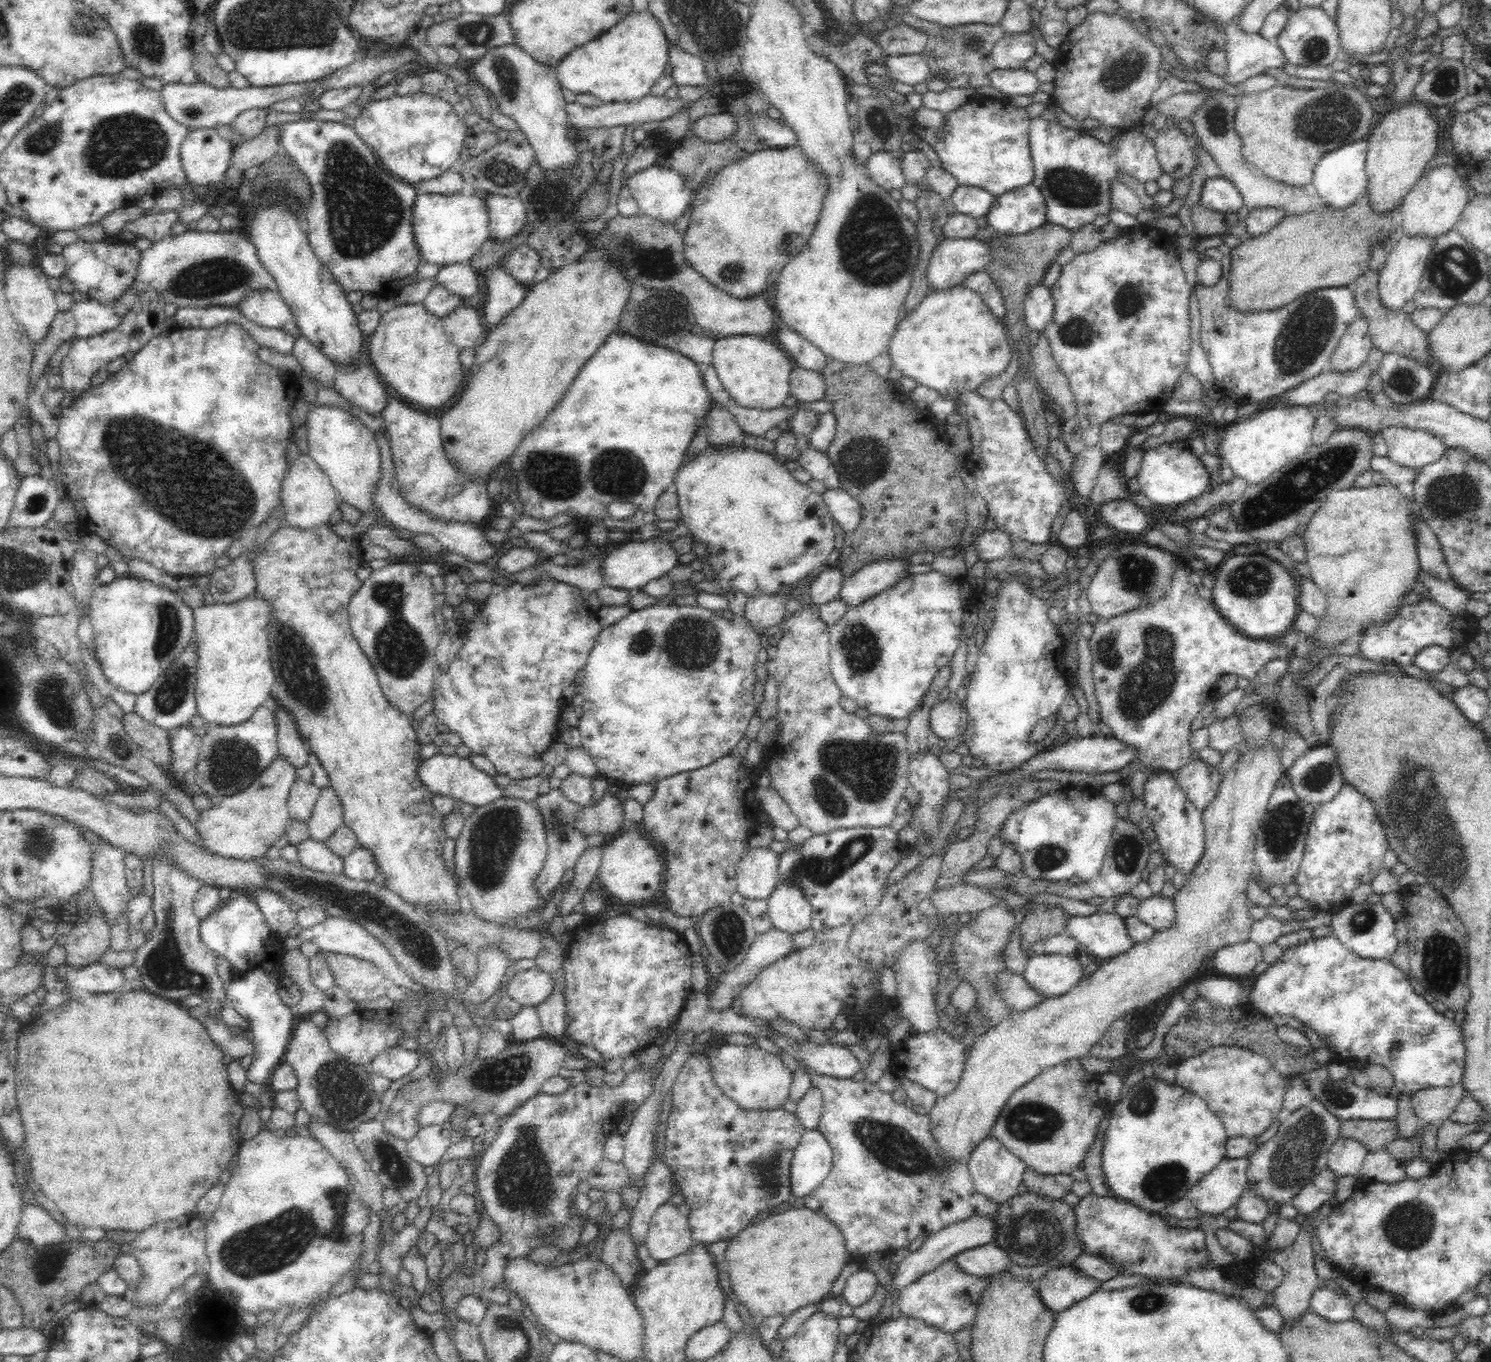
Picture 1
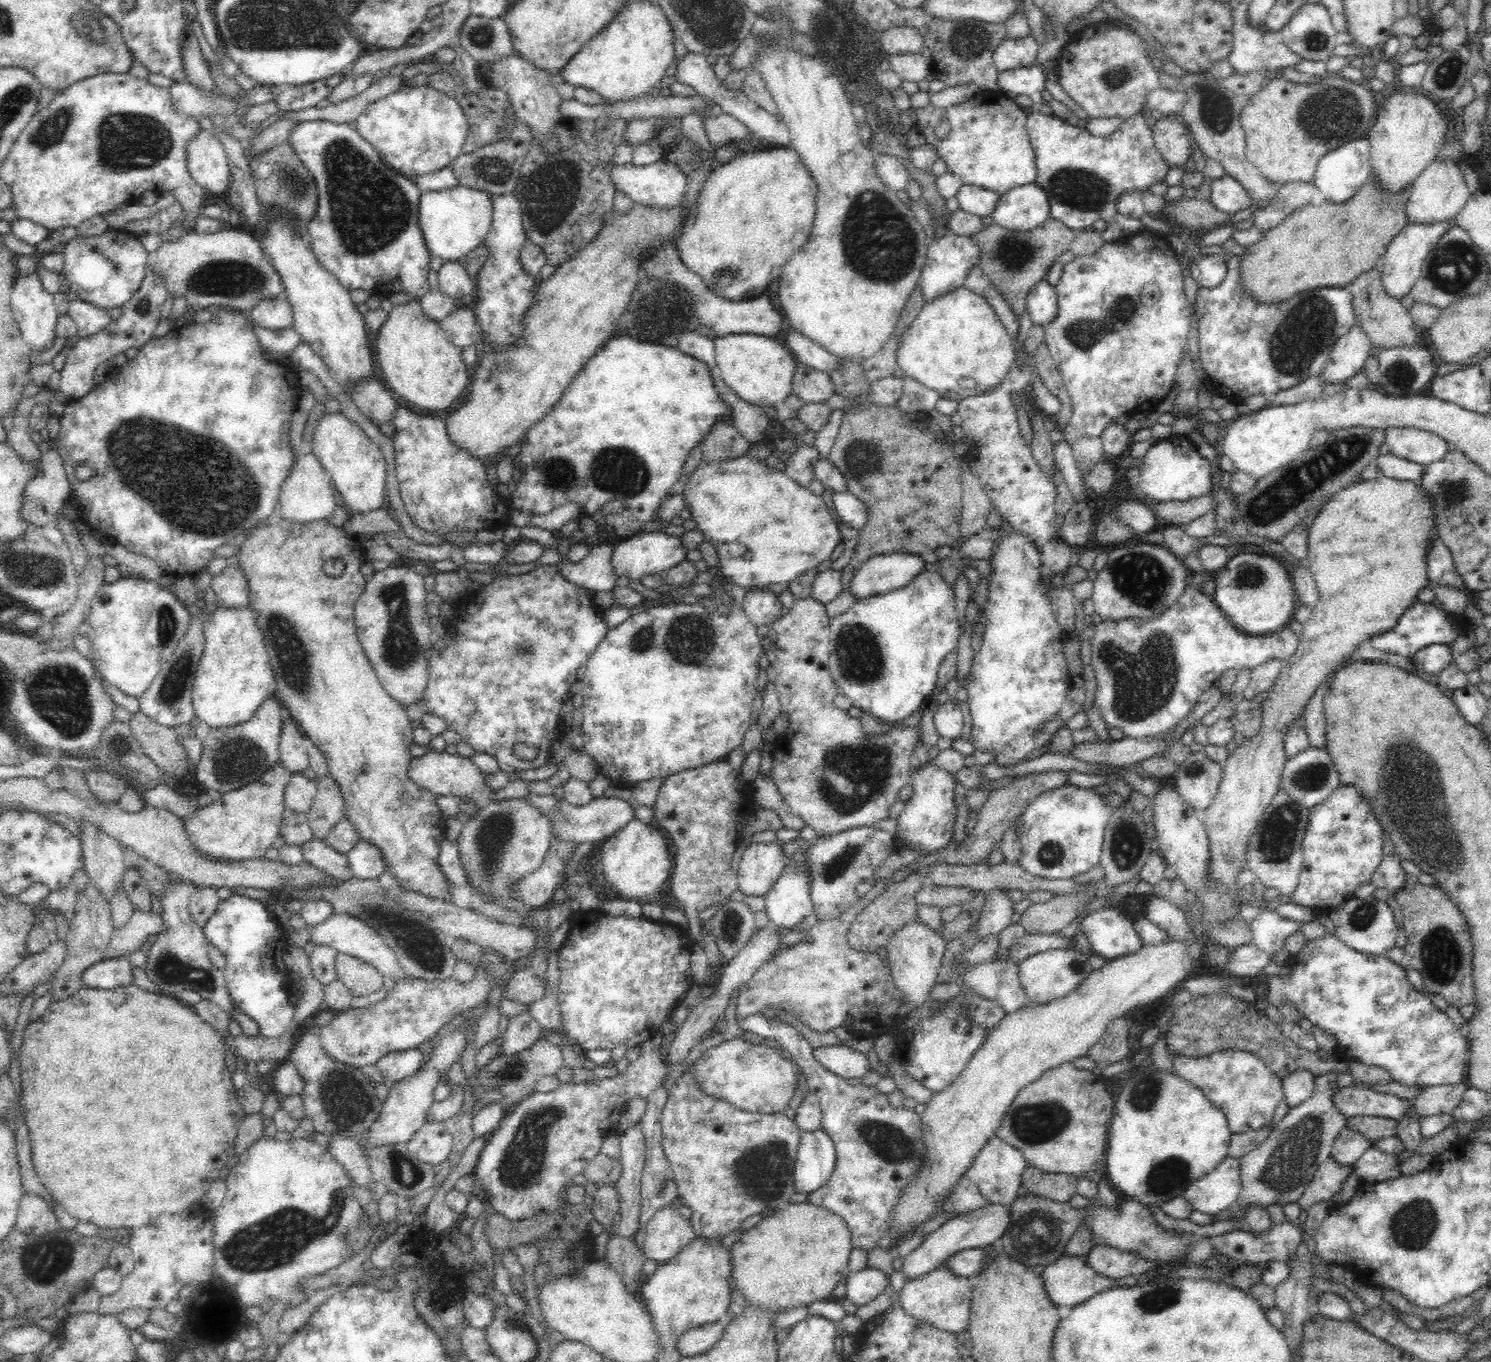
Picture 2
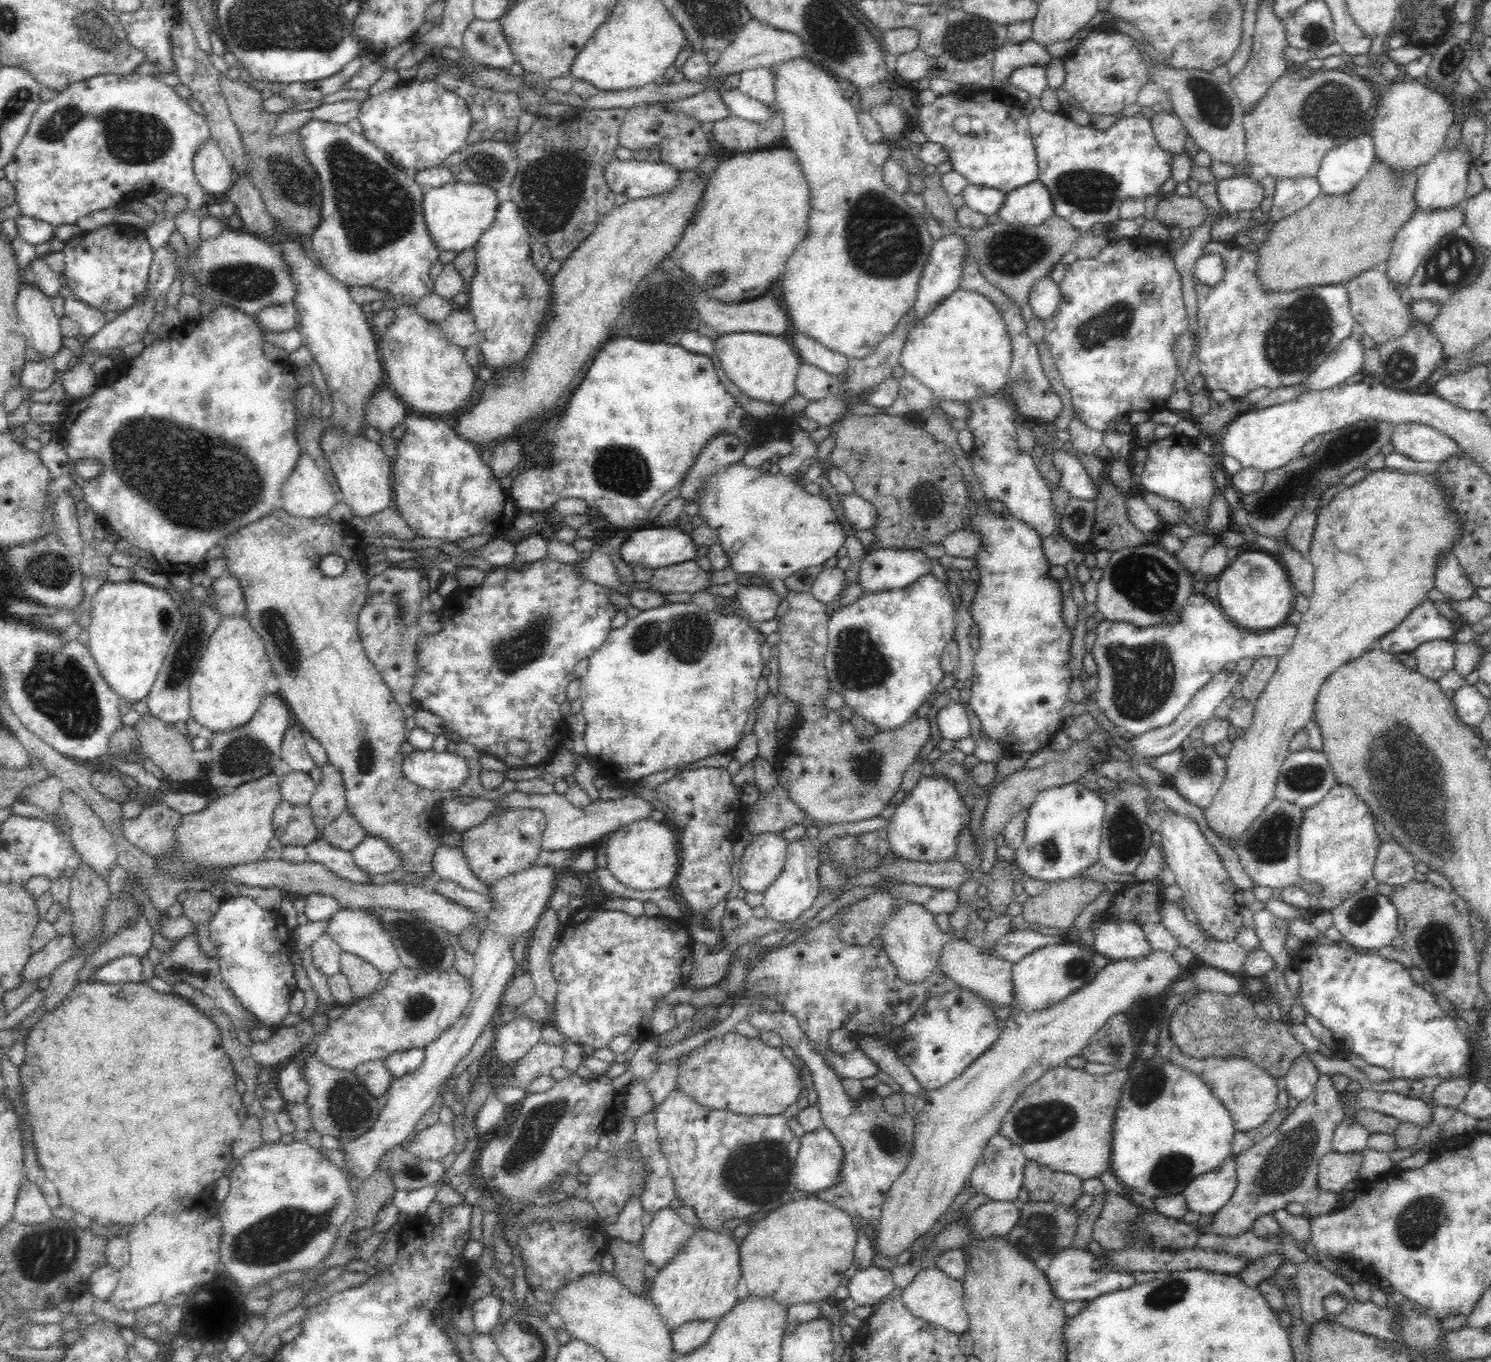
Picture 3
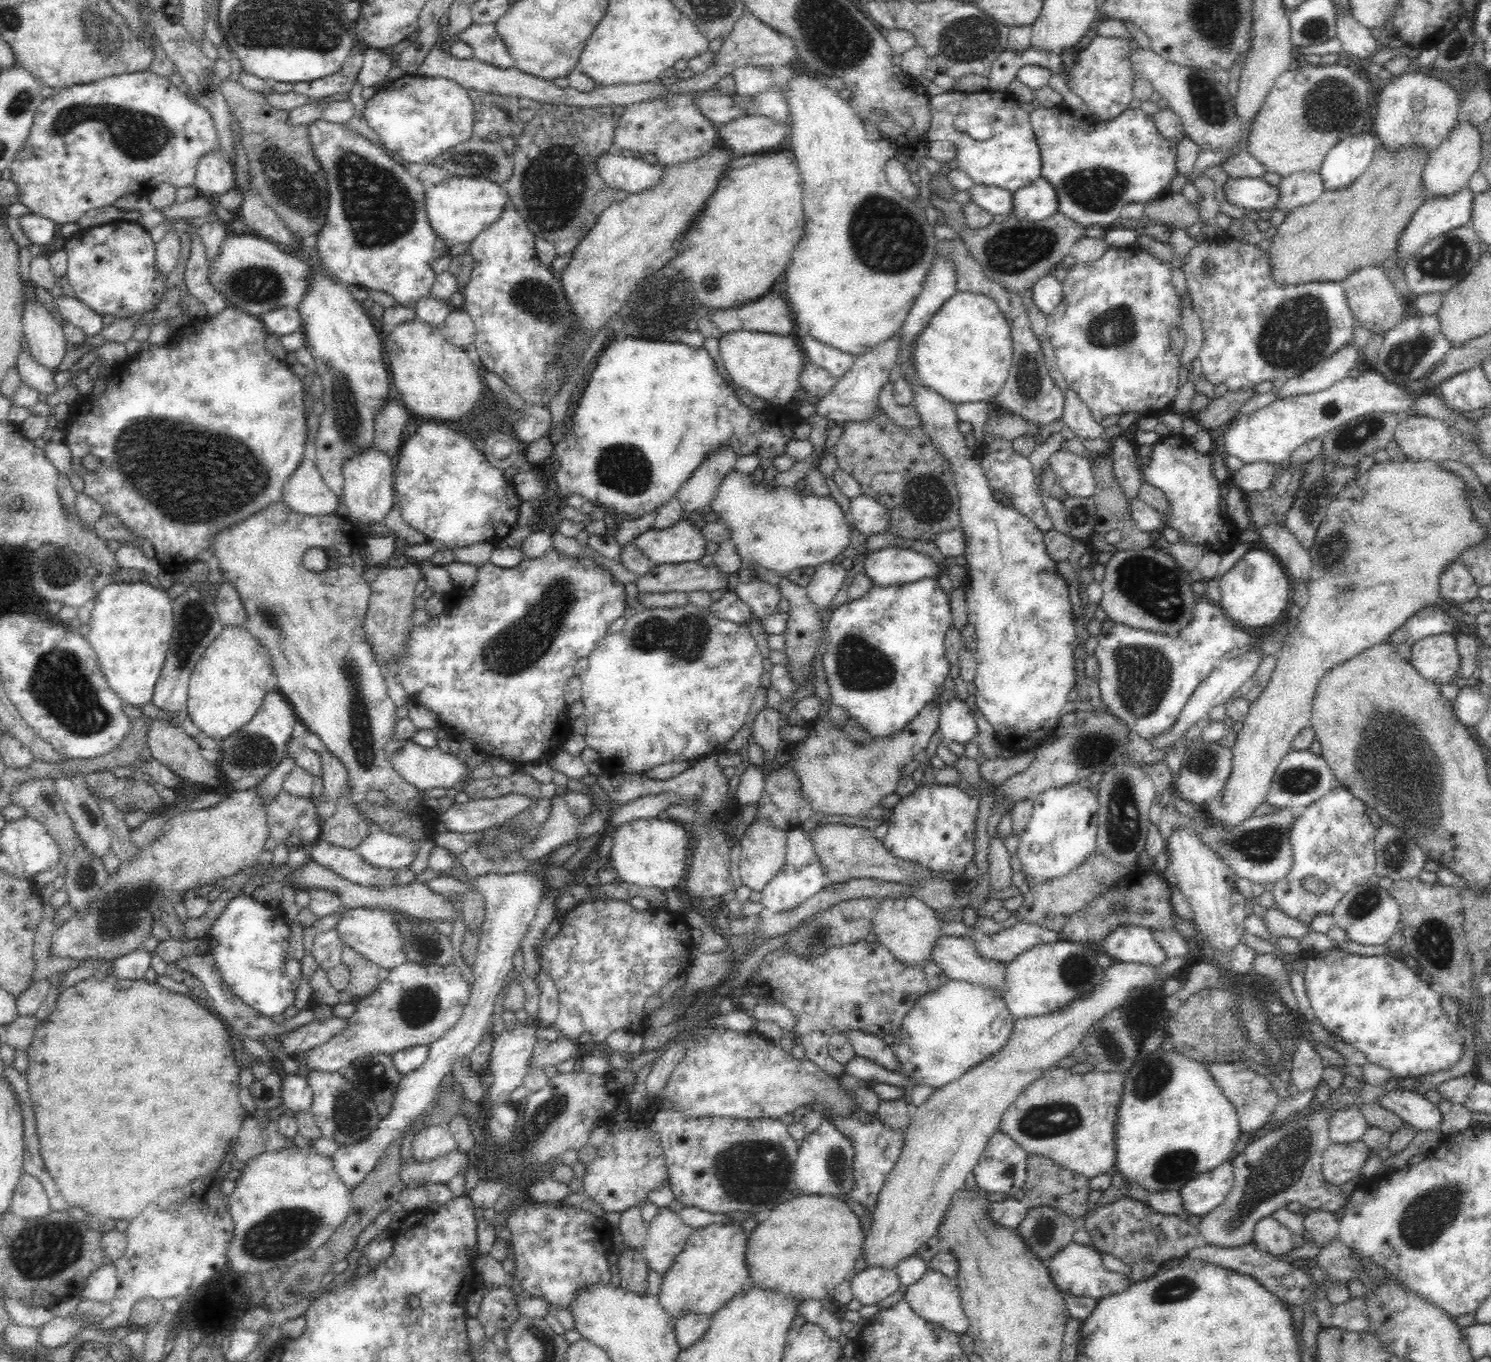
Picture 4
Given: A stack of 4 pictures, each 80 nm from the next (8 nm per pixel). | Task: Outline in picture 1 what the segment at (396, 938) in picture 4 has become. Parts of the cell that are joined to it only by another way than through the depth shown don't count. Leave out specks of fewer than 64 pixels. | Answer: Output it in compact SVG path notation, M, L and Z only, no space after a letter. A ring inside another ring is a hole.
M327 916L324 922L311 926L307 929L302 929L296 938L298 943L302 943L305 940L308 942L314 942L318 946L320 951L333 952L341 955L357 956L362 960L369 960L373 962L382 970L384 975L389 981L397 986L406 986L406 988L414 988L414 990L420 990L416 988L416 983L411 980L406 973L400 968L400 965L396 962L396 959L390 955L388 949L376 940L375 936L372 936L366 929L362 928L362 925L352 920L346 920L344 918L336 918L335 916Z

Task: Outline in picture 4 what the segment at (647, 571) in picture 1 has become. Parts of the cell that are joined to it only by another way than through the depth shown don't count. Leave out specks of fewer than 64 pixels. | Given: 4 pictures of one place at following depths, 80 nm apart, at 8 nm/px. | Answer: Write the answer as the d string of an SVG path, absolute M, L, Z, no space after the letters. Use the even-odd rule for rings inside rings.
M685 517L682 522L664 529L650 528L631 542L647 556L651 565L695 562L705 554L707 541L700 528Z

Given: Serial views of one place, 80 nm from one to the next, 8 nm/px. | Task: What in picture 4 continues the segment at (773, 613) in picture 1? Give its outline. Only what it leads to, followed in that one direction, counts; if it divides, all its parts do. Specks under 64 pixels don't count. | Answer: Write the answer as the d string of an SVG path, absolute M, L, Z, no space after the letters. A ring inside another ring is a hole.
M759 579L739 582L735 593L750 607L752 615L759 619L776 612L781 599L781 592L777 586L771 586Z

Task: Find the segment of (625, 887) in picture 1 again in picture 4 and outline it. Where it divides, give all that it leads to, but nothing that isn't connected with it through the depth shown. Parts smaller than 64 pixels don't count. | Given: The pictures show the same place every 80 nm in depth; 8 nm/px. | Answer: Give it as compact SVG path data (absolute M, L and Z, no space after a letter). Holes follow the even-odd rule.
M650 817L621 824L610 830L609 834L613 838L609 856L610 864L619 880L630 884L631 888L674 888L686 873L686 856L690 854L690 831L684 824L669 818L660 820L657 817Z

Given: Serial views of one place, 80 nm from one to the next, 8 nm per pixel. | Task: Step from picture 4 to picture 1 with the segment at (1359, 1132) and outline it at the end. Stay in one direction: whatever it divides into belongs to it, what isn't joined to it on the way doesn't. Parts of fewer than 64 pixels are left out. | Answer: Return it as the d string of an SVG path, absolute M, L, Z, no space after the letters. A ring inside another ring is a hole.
M1339 1139L1332 1145L1325 1166L1334 1171L1336 1178L1355 1177L1368 1154L1366 1147L1354 1139Z

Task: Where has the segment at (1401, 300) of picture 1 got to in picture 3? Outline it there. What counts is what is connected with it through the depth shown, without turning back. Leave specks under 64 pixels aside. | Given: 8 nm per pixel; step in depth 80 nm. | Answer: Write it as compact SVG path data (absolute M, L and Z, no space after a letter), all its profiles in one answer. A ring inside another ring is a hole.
M1463 202L1451 209L1441 211L1418 211L1412 218L1404 223L1404 226L1396 233L1392 242L1392 248L1386 258L1386 270L1388 283L1398 290L1398 286L1408 287L1411 278L1416 272L1417 266L1423 263L1427 252L1444 236L1464 225L1462 215Z

